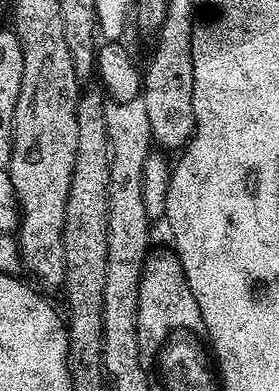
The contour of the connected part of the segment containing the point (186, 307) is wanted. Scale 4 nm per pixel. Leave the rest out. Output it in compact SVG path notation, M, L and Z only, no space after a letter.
M168 247L165 248L159 249L158 252L157 249L150 251L149 256L145 259L143 274L139 282L137 337L139 338L139 354L146 366L152 365L156 355L159 354L161 348L166 345L171 330L182 328L182 326L188 326L188 328L202 328L205 324L199 312L199 302L195 302L195 294L187 282L180 258L177 257L176 252L170 250Z

